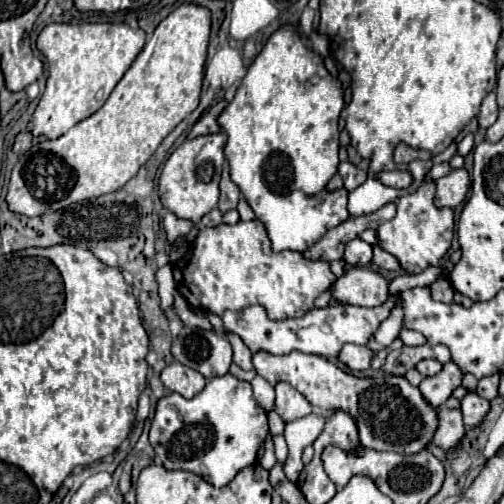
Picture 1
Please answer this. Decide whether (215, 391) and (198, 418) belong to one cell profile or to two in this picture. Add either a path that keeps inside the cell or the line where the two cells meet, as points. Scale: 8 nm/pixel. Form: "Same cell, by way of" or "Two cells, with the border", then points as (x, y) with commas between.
Same cell, by way of (198, 415)

